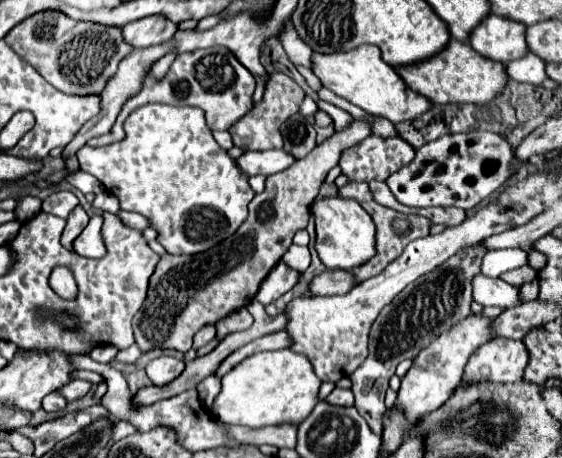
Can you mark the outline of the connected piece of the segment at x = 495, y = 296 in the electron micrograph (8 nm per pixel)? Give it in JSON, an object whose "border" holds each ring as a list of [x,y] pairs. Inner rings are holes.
{"border":[[[476,274],[472,278],[472,298],[482,306],[502,306],[512,308],[518,306],[518,288],[506,284],[500,278],[488,278],[484,274]]]}

